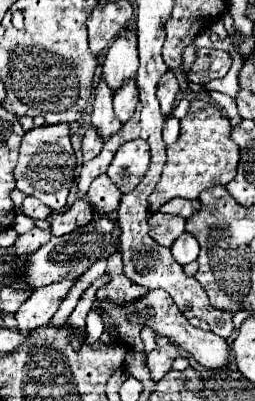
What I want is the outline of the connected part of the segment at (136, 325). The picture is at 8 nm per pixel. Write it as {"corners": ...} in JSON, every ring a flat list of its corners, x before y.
{"corners":[[150,291,146,297,130,303,130,305,110,305,104,301,98,301,102,311,106,311,110,315,110,321,116,325,120,337,126,343,134,343,134,339,140,335,142,327,150,327,158,333,162,333,164,337,168,337,170,341,174,341,178,347,186,349,204,369,224,369,230,363,230,345,226,343,226,339,218,337,212,331,202,331,196,329,188,323,188,319,184,315,180,315,180,309,176,307,176,303,172,301,172,297,166,291]]}

